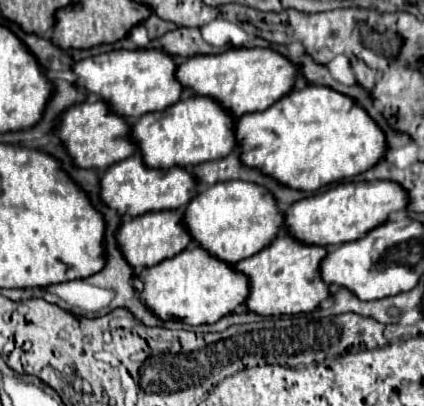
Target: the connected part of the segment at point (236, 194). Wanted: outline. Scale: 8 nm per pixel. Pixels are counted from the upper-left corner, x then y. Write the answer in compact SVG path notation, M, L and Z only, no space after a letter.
M233 180L199 190L183 210L183 226L191 240L213 258L233 264L241 258L249 258L249 254L257 254L269 238L275 238L283 228L283 214L263 186Z

